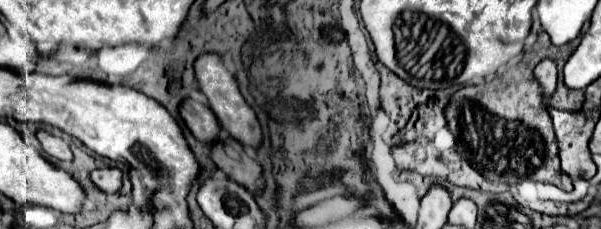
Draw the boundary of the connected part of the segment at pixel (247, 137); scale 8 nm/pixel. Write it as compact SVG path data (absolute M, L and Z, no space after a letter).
M204 54L196 60L196 76L198 76L198 84L200 84L200 90L204 92L204 96L208 98L210 102L210 108L212 112L216 114L222 130L232 136L234 140L238 140L240 144L256 150L260 144L262 144L262 128L260 128L260 122L254 114L254 110L250 108L250 104L242 98L240 90L238 90L238 84L236 80L232 78L232 74L226 70L226 66L222 64L222 60L214 54Z

